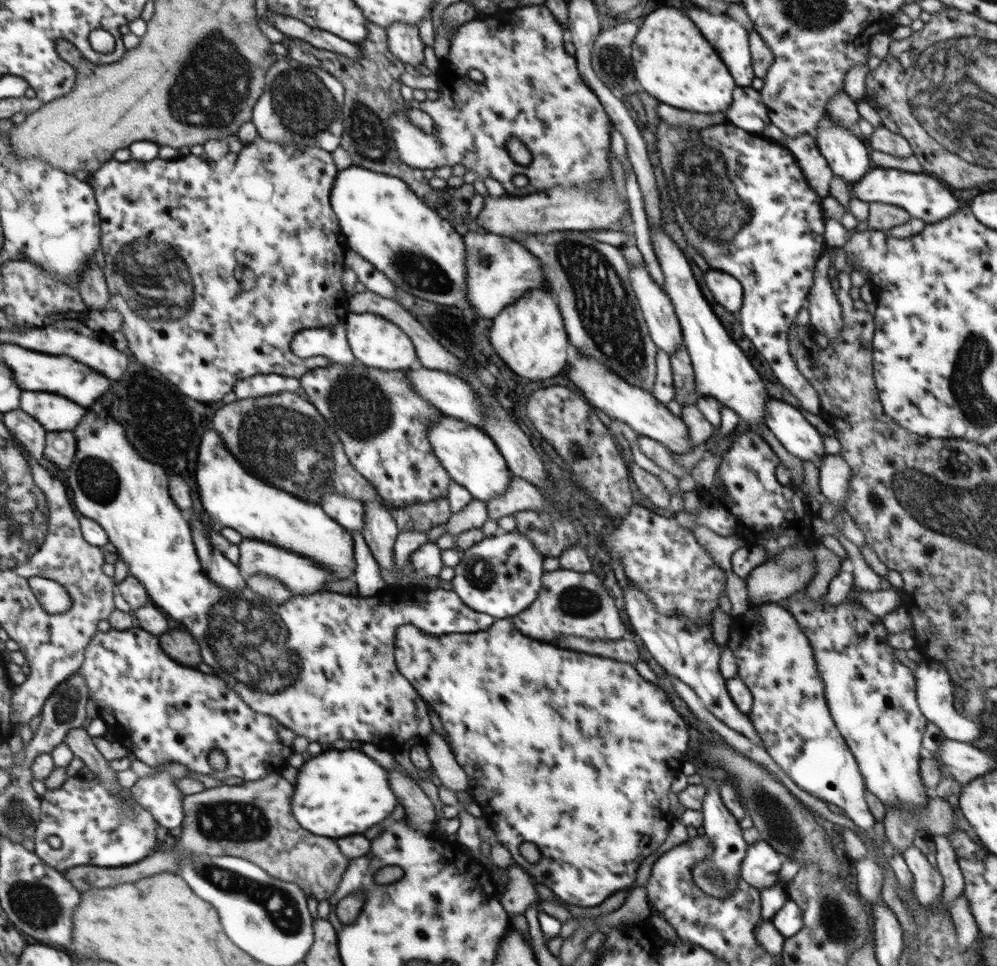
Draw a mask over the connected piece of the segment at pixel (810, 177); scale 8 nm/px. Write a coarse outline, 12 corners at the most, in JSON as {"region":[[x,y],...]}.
{"region":[[770,124],[761,135],[795,156],[818,196],[830,194],[835,174],[819,151],[816,134],[790,138]]}

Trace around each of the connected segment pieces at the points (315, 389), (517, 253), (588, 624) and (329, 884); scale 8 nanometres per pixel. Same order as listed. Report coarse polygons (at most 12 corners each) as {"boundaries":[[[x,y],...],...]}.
{"boundaries":[[[411,369],[299,378],[350,464],[396,508],[446,497]],[[468,231],[468,307],[494,318],[535,288],[541,260],[507,236]],[[594,573],[542,575],[510,620],[544,643],[617,641],[628,630]],[[281,774],[183,798],[174,846],[244,856],[329,900],[351,859]]]}

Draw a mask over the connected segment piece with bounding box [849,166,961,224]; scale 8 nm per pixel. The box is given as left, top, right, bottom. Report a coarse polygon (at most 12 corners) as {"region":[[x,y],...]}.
{"region":[[872,168],[852,197],[893,204],[926,224],[961,204],[926,172]]}

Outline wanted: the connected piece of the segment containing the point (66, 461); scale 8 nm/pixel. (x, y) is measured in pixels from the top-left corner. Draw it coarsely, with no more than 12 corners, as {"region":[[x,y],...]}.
{"region":[[72,431],[47,432],[43,457],[70,468],[77,449]]}

